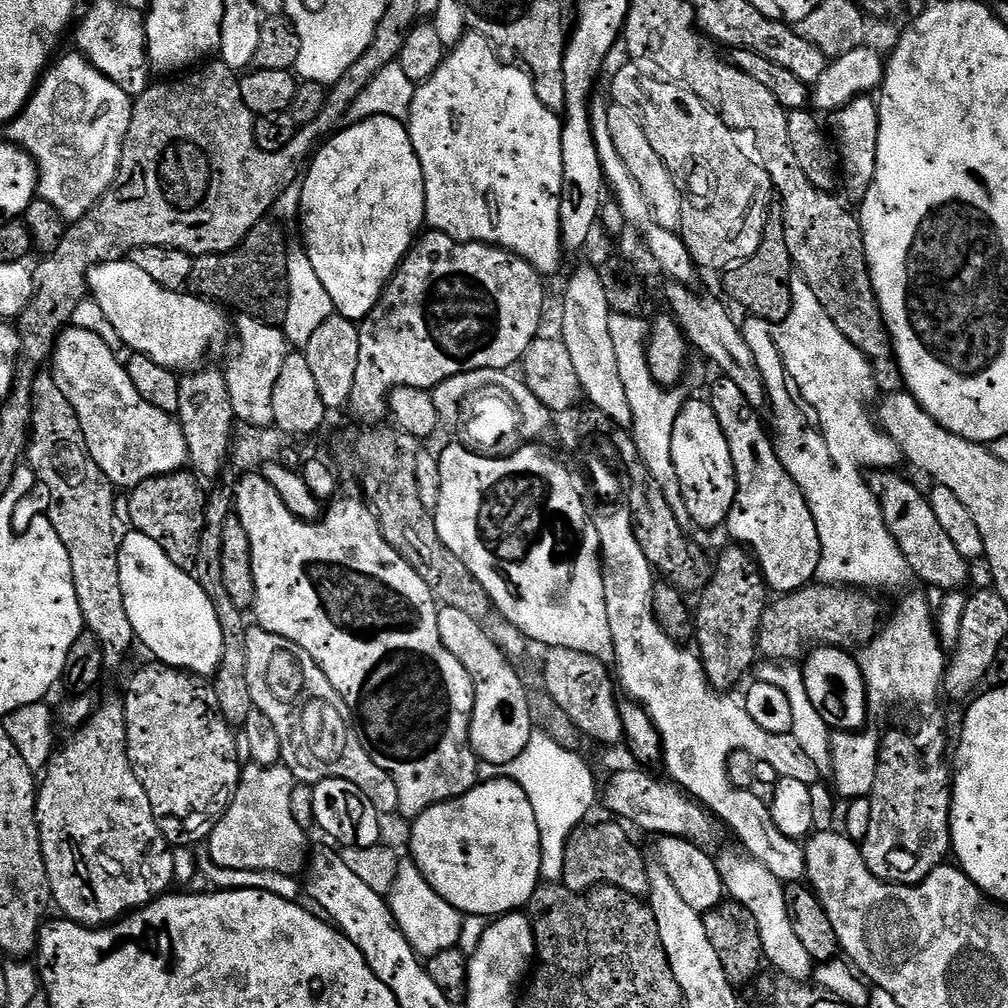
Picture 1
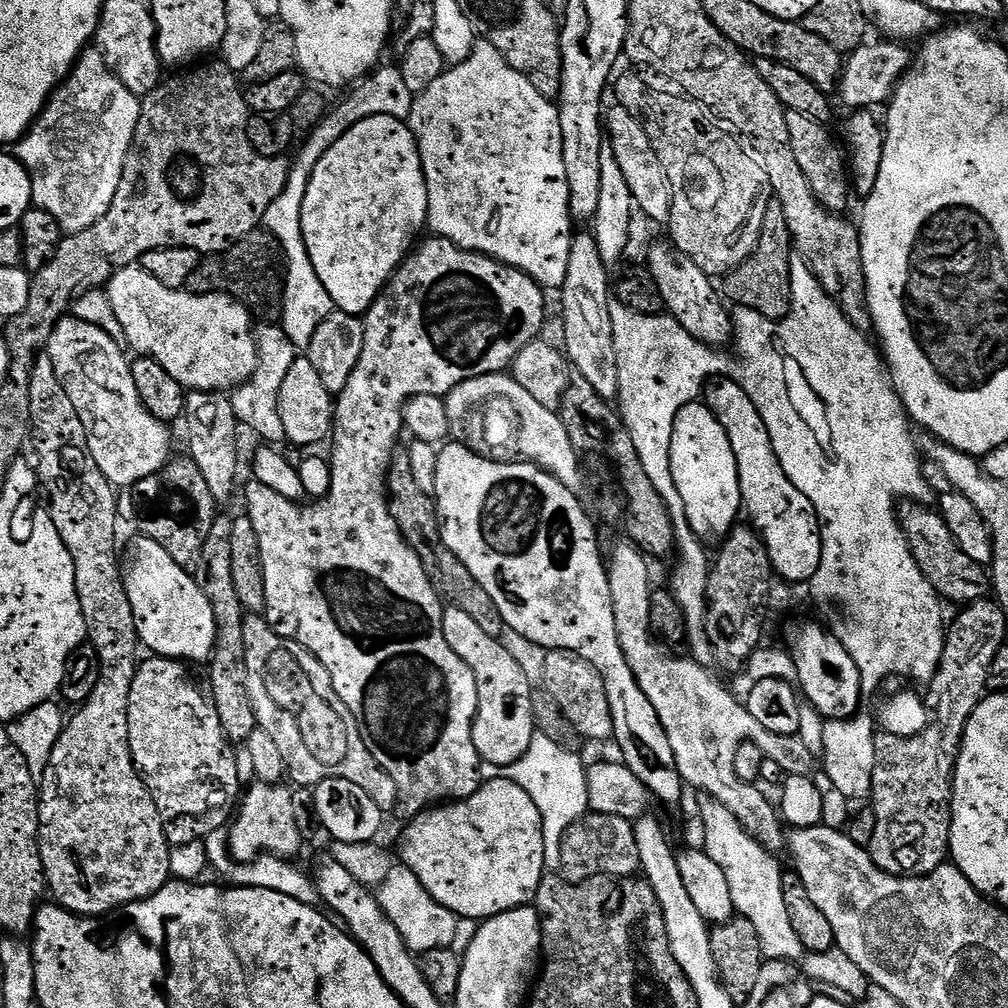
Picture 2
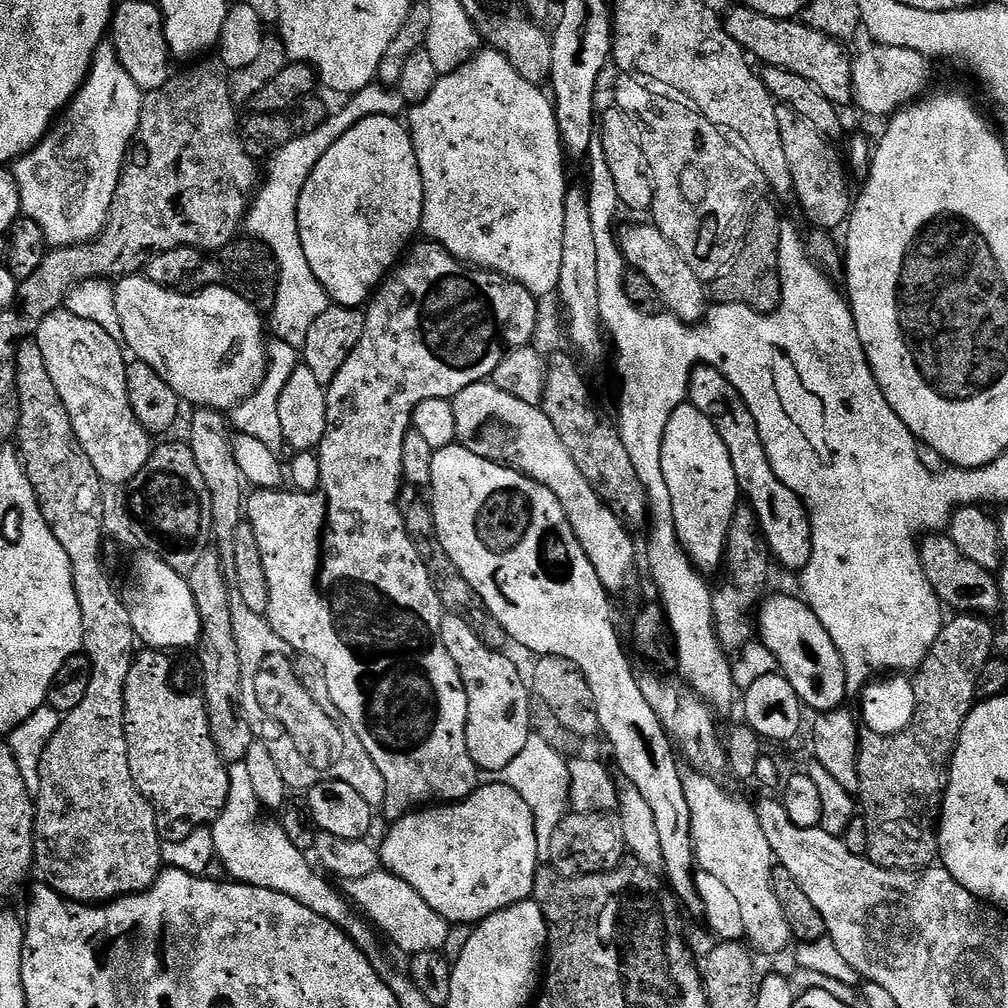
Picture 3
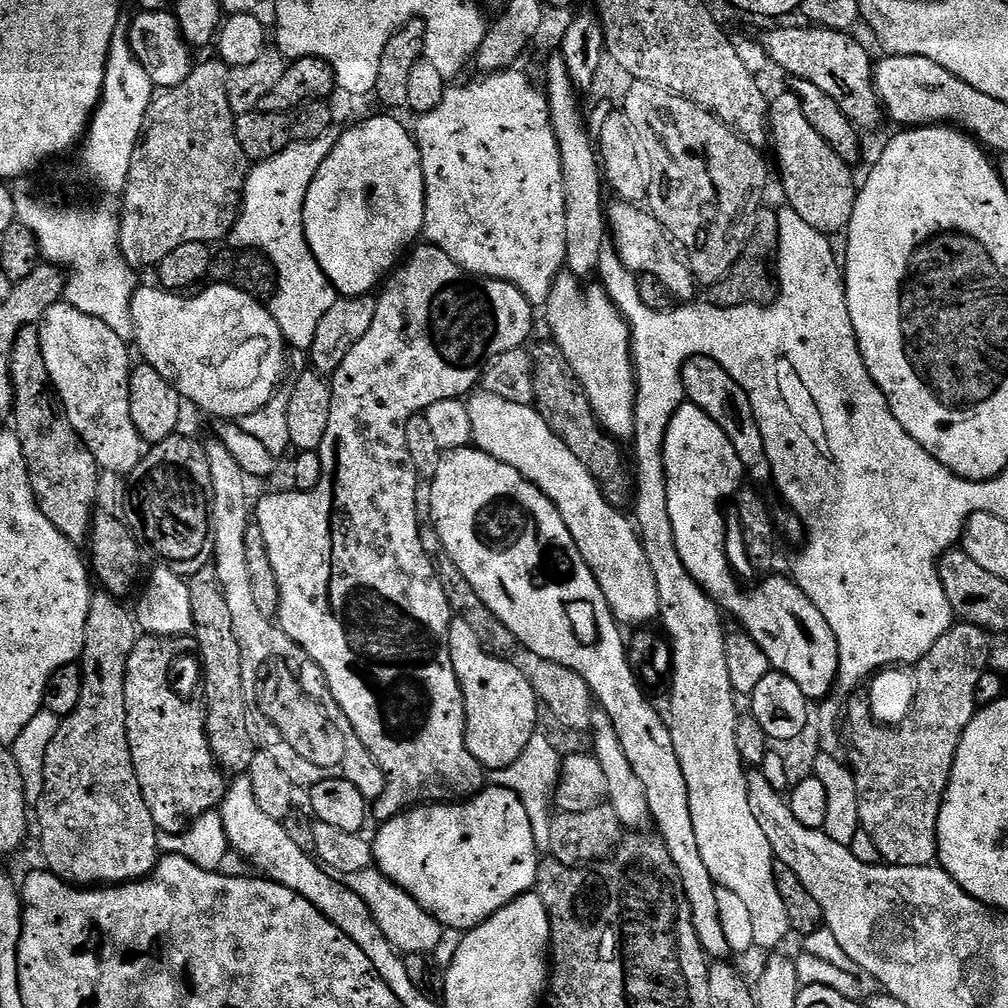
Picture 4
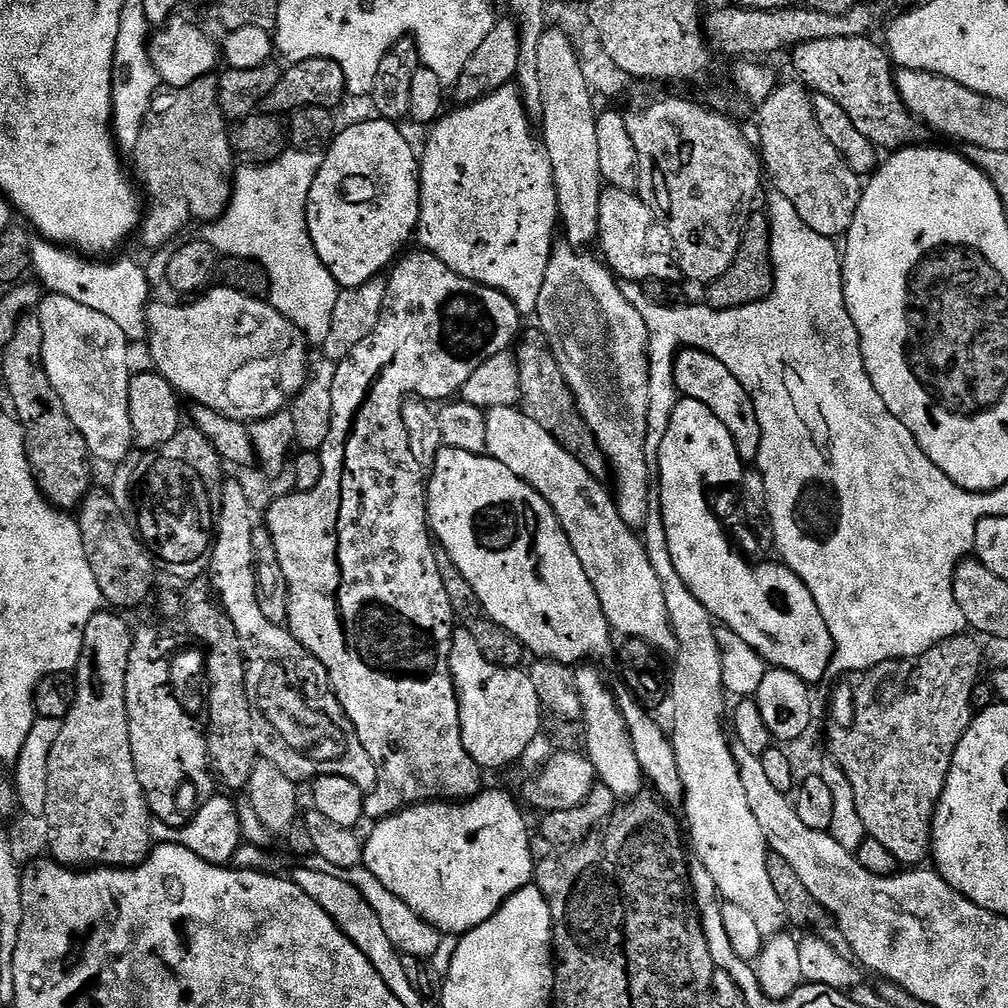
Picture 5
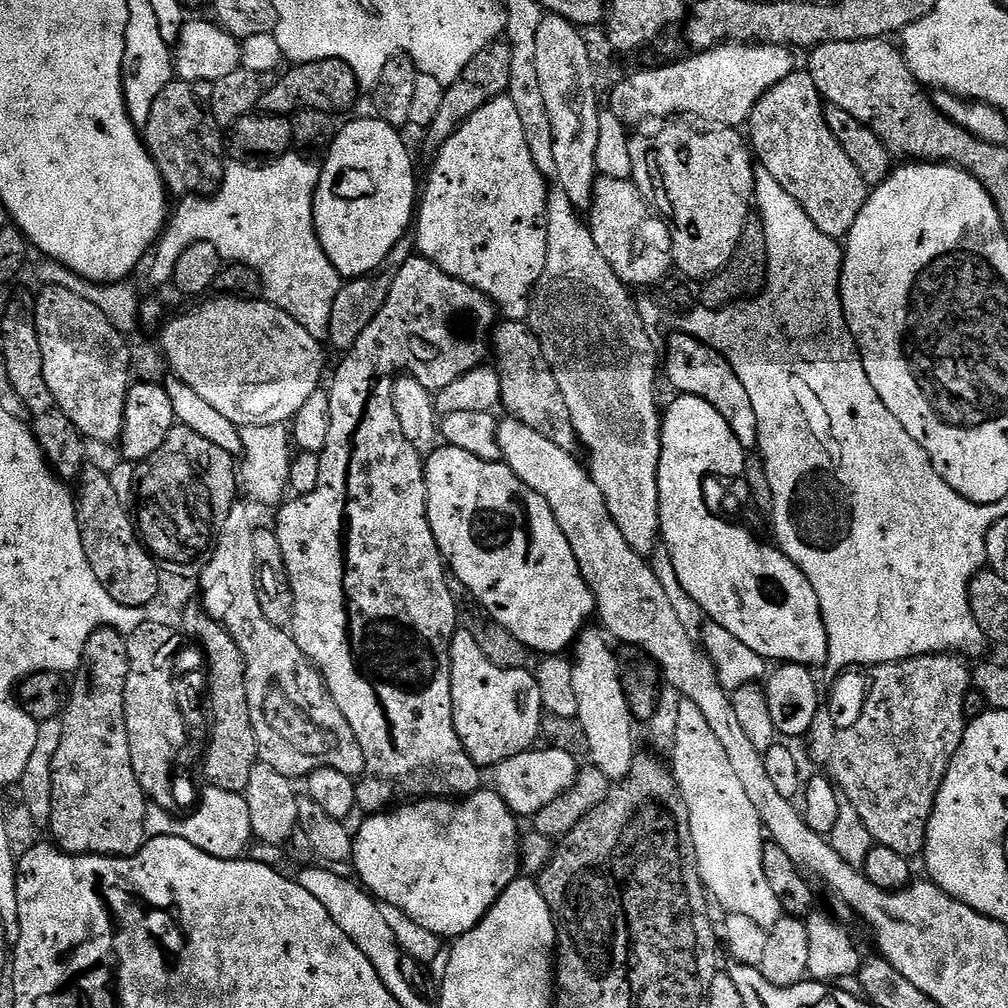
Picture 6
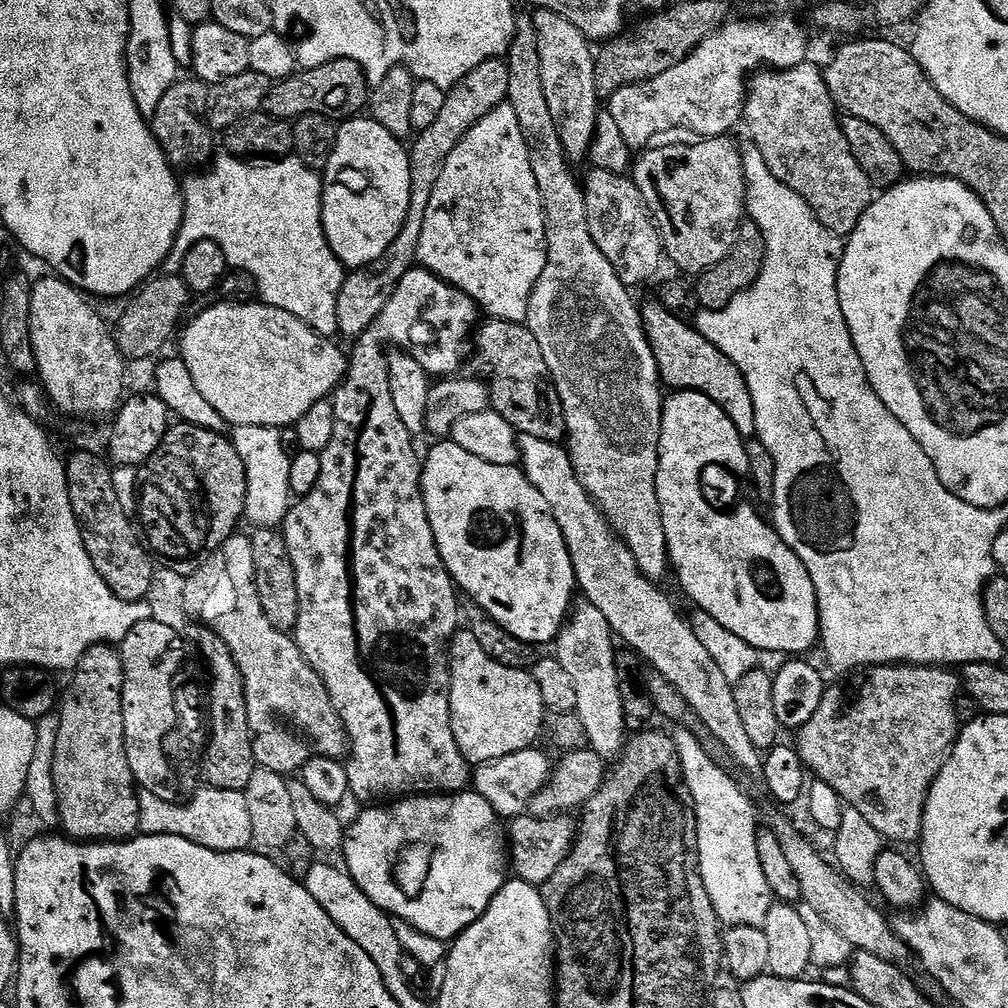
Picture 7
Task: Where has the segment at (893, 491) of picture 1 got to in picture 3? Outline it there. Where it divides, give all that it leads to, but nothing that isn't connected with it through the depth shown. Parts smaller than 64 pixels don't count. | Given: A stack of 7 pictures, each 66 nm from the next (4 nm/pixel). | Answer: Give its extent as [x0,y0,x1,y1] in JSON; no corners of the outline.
[920,534,1002,618]

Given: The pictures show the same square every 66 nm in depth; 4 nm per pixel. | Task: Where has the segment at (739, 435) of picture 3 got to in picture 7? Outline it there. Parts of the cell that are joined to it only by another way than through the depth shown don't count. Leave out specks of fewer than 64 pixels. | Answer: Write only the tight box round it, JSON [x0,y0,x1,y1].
[642,302,755,438]

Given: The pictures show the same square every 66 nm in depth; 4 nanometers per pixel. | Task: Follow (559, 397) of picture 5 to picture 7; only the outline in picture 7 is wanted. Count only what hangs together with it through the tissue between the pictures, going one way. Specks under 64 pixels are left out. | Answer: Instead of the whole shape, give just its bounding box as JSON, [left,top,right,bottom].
[470,319,567,444]

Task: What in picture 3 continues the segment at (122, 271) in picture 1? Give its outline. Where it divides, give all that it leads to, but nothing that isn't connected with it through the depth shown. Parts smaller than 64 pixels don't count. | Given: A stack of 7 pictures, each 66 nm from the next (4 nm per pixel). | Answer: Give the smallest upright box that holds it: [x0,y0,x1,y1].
[115,274,270,413]

